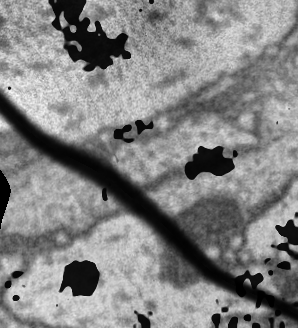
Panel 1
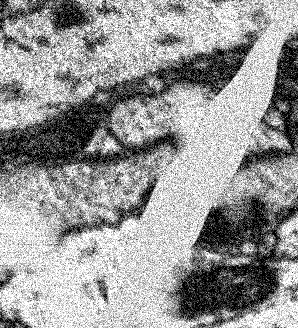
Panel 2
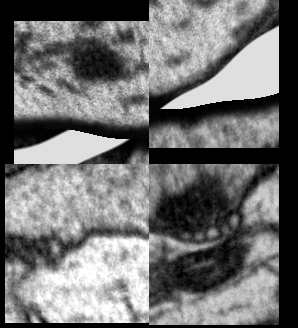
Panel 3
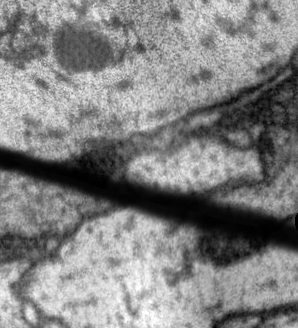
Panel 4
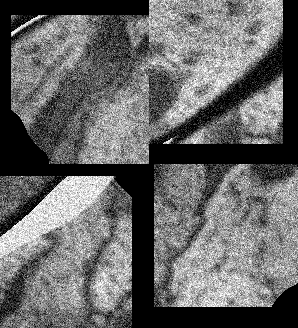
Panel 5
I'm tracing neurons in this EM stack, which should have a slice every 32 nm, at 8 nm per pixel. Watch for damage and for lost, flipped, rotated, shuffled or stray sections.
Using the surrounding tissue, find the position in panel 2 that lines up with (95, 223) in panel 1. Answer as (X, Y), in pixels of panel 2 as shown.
(61, 237)

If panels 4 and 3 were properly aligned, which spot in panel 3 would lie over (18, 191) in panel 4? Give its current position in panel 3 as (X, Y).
(19, 197)

